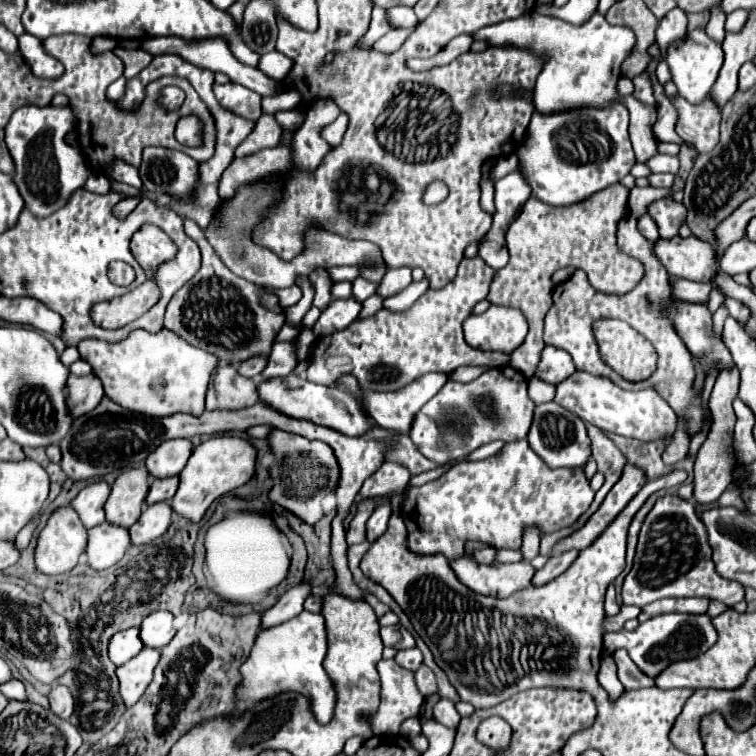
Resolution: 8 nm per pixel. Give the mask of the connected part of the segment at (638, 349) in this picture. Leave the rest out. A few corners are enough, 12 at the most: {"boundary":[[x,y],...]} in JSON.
{"boundary":[[621,320],[593,322],[607,366],[629,382],[651,378],[657,352]]}

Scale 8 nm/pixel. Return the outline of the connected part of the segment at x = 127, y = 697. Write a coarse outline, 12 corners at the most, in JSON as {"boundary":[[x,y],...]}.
{"boundary":[[143,648],[117,668],[119,694],[133,706],[153,680],[161,650]]}

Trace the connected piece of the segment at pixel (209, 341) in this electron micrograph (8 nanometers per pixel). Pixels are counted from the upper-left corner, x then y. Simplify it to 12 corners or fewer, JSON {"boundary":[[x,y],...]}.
{"boundary":[[193,220],[203,264],[173,294],[165,328],[229,364],[269,356],[299,286],[235,276]]}

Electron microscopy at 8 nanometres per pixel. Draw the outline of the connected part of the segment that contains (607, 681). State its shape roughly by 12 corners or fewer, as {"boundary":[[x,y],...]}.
{"boundary":[[611,654],[601,660],[599,682],[617,698],[623,684],[617,678],[617,666]]}

